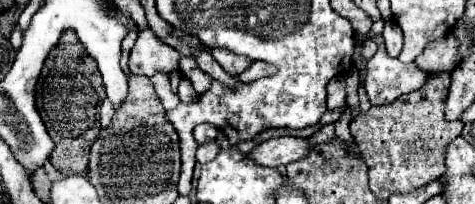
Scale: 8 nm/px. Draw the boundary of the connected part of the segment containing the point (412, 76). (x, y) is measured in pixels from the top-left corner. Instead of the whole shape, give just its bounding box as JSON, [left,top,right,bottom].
[367,38,431,104]

